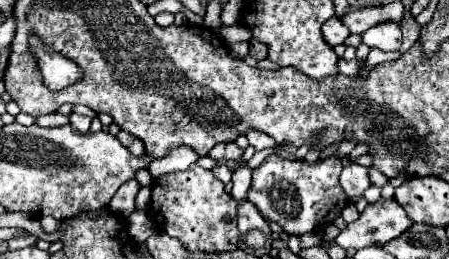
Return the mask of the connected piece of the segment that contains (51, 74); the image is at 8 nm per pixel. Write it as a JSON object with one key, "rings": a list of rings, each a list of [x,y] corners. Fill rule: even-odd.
{"rings":[[[32,35],[28,39],[28,49],[34,55],[38,69],[42,71],[44,77],[44,85],[52,91],[60,91],[64,87],[70,87],[78,81],[82,81],[82,69],[68,59],[66,55],[54,51],[52,47],[46,47],[46,43],[42,39],[38,39],[36,35]]]}

